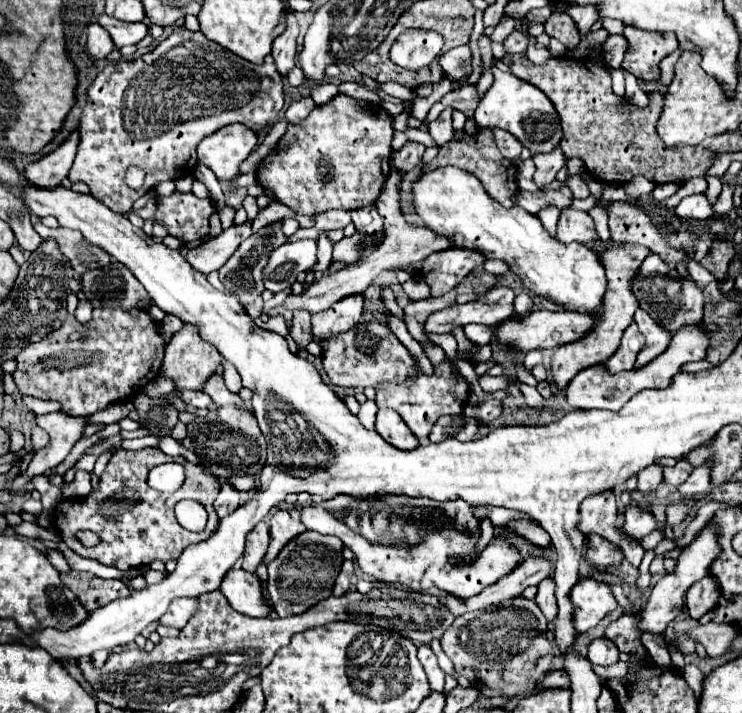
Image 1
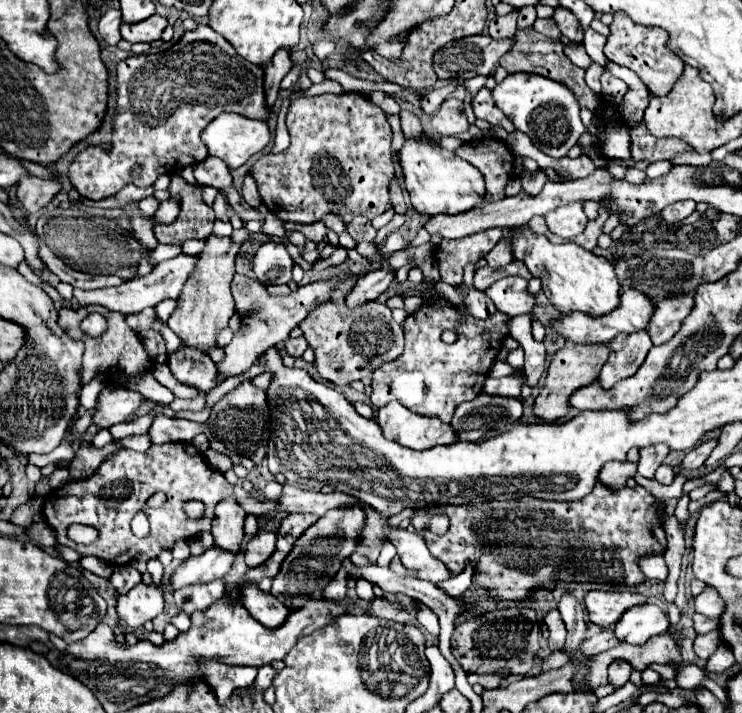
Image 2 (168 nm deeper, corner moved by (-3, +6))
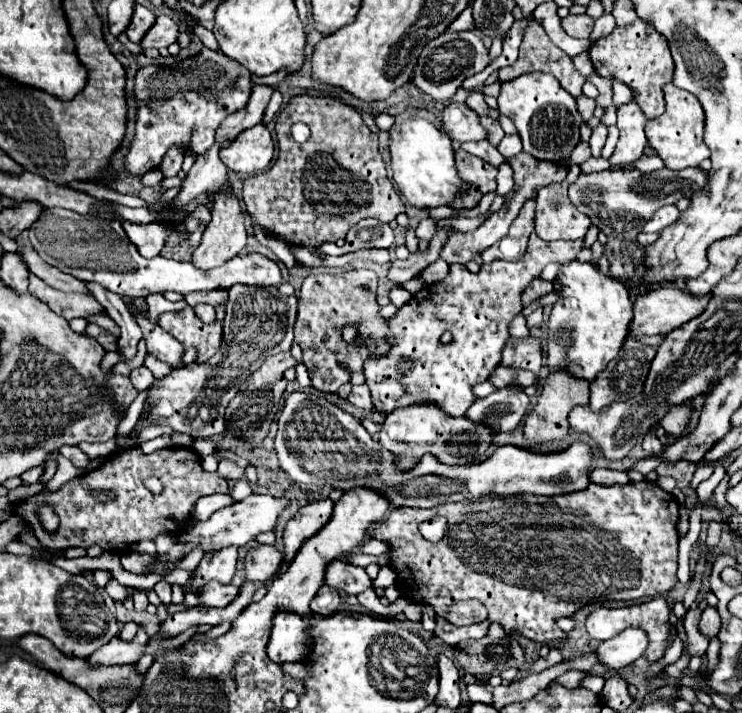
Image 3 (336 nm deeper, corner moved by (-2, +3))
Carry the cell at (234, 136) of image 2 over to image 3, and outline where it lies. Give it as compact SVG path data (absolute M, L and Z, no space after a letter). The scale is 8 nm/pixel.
M261 123L241 131L227 147L219 149L221 161L237 173L263 171L273 157L273 141L269 129Z

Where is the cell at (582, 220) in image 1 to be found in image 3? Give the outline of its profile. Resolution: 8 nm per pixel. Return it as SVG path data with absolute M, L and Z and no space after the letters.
M551 183L537 193L535 233L543 241L581 239L585 237L591 219L577 211L567 197L567 183Z

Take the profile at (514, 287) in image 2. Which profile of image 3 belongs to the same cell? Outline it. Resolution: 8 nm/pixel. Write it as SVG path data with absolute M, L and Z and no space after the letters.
M535 279L535 281L521 293L523 305L529 305L529 303L533 303L535 299L539 299L539 297L551 293L551 291L553 291L553 285L551 285L551 283L545 283L545 281L541 281L541 279Z

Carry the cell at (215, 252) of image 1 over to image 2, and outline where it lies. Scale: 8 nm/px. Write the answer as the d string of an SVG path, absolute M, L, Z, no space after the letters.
M180 254L172 260L160 262L148 276L140 276L134 278L130 282L124 282L116 288L102 288L102 290L80 290L74 288L74 298L80 306L88 306L88 304L100 304L112 312L122 312L122 314L134 314L134 312L142 312L144 308L154 308L158 302L166 300L166 298L178 298L178 294L182 292L184 282L188 280L188 274L194 272L194 264L196 264L196 256L186 256Z

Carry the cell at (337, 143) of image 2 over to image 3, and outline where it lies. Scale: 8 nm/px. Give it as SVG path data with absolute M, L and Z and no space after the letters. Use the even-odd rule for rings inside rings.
M295 95L275 117L277 125L277 143L279 143L279 157L275 165L255 177L247 177L243 181L243 203L253 219L263 225L267 231L275 233L277 237L285 239L293 245L317 247L323 241L337 241L347 235L347 231L365 217L379 219L383 223L393 221L399 213L405 211L405 203L397 195L393 183L389 181L383 157L379 153L377 135L369 131L363 123L361 115L341 103L339 99L331 97L309 97L309 95ZM293 123L305 123L311 129L311 137L305 143L297 143L291 135Z

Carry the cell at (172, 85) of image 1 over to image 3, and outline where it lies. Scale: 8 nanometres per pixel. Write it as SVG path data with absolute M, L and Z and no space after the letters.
M203 47L197 55L181 61L181 65L173 67L173 69L159 67L153 71L153 65L141 67L135 73L137 117L135 117L135 137L131 141L129 153L123 159L125 173L131 177L139 177L139 175L151 171L153 167L159 169L169 147L179 147L179 149L195 153L195 155L205 153L209 147L215 145L215 133L217 133L219 125L223 123L223 119L241 111L247 105L247 101L251 97L251 89L253 89L251 73L241 63L227 57L223 51L213 51L207 47Z

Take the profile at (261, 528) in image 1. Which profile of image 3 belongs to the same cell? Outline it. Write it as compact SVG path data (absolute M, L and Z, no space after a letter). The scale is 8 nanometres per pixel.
M257 543L255 547L251 547L247 551L245 561L243 561L247 579L249 581L265 581L265 579L271 579L275 575L277 567L281 565L281 559L283 559L283 553L277 547Z

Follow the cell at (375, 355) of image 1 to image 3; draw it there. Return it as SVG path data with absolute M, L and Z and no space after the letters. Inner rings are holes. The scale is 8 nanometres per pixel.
M353 269L343 273L307 275L299 291L299 313L295 323L295 343L303 349L303 365L309 371L311 385L317 391L335 393L341 385L351 381L351 373L361 371L369 357L383 357L389 353L387 319L379 313L377 303L377 273L369 269ZM355 325L359 337L355 343L343 341L343 327Z

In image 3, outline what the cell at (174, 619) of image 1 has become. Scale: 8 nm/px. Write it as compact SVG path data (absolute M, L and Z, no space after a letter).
M209 581L195 595L197 595L197 599L201 601L203 607L225 607L227 603L231 603L237 597L237 591L239 591L239 587L235 587L231 583L229 585L223 585L223 583Z

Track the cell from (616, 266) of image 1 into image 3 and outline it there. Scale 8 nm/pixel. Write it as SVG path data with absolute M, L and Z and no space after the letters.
M553 371L549 373L543 391L537 399L537 405L525 419L525 437L531 445L537 443L547 443L553 439L563 439L569 433L569 423L567 415L575 405L587 405L589 403L589 381L587 379L577 379L571 371Z

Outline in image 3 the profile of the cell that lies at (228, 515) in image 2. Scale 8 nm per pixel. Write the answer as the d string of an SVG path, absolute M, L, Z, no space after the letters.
M233 545L205 551L205 557L197 567L191 591L197 593L211 579L219 583L231 583L235 575L235 565L237 565L237 547Z

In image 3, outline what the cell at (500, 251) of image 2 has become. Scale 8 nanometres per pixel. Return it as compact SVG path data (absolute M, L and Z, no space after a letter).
M535 199L525 201L521 213L517 215L517 219L509 227L509 233L503 239L499 239L493 247L489 247L481 253L483 263L491 263L497 259L503 259L503 261L521 259L521 255L525 253L529 235L535 227L535 205L537 205Z

